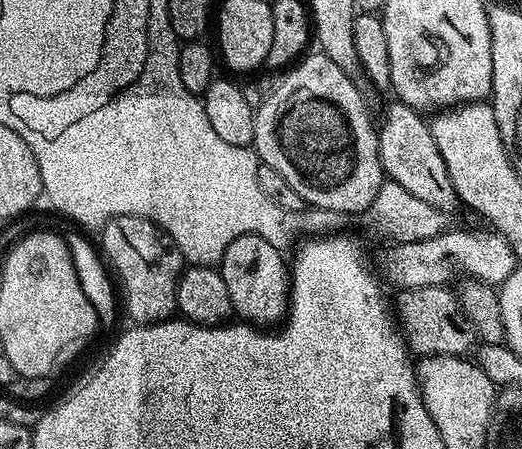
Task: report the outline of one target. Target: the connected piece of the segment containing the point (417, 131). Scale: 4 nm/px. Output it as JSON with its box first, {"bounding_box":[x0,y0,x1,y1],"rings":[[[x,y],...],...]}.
{"bounding_box":[377,102,456,210],"rings":[[[401,102],[393,103],[387,106],[386,113],[382,116],[382,124],[380,120],[377,125],[378,153],[380,154],[383,173],[389,179],[400,182],[400,186],[404,186],[404,190],[408,190],[408,194],[412,194],[415,198],[424,198],[424,202],[428,202],[432,206],[450,210],[450,207],[456,204],[454,187],[448,178],[448,170],[444,166],[444,158],[440,158],[440,150],[436,150],[436,142],[432,142],[429,123],[425,119],[421,120],[418,117],[421,116],[419,109],[410,108]]]}

